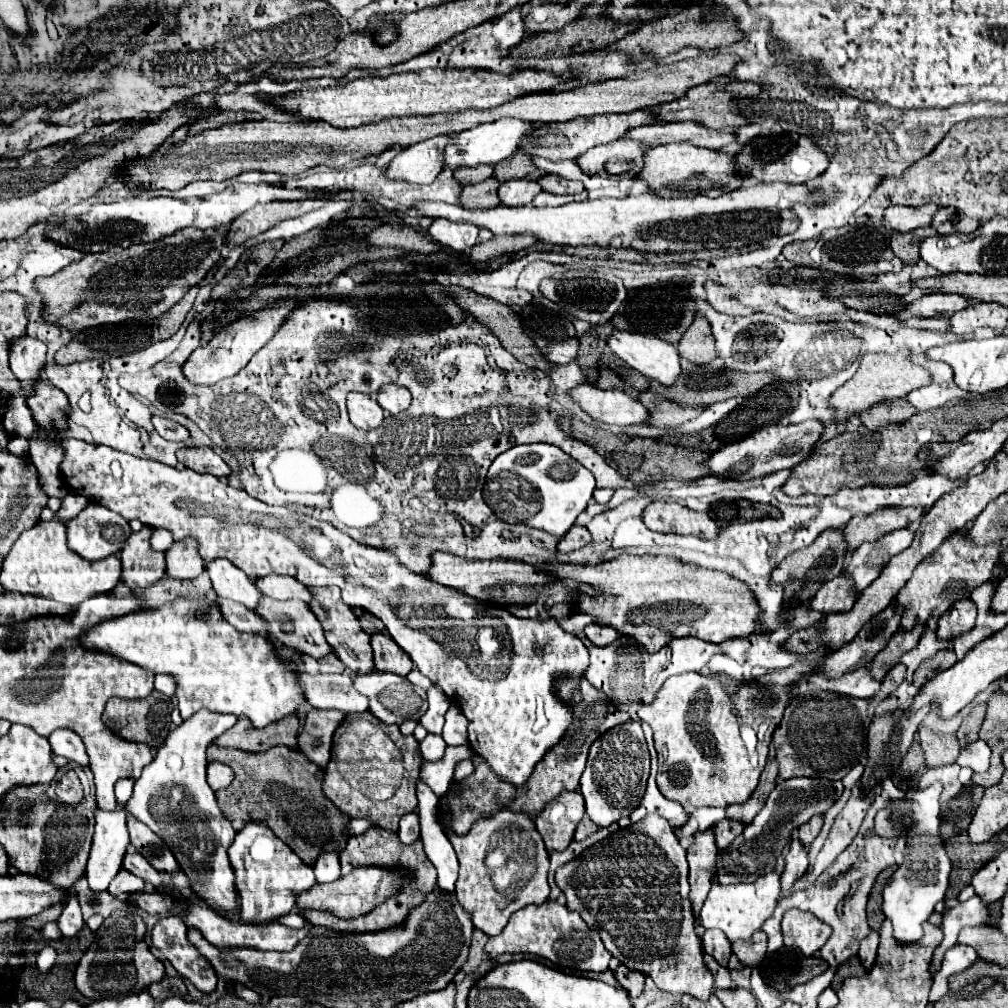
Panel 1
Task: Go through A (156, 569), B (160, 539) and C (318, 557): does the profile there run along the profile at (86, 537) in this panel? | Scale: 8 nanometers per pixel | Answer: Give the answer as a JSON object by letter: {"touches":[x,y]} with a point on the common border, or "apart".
{"A":{"touches":[125,541]},"B":"apart","C":{"touches":[110,509]}}

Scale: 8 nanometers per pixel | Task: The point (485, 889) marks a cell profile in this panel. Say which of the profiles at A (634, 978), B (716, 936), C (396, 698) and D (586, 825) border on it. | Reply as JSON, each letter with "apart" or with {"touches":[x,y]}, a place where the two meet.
{"A":"apart","B":"apart","C":"apart","D":"apart"}

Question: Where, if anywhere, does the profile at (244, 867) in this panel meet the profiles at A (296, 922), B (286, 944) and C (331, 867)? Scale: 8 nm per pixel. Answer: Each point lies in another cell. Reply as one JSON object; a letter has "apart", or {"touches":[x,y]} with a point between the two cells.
{"A":{"touches":[283,915]},"B":{"touches":[256,923]},"C":{"touches":[314,875]}}

